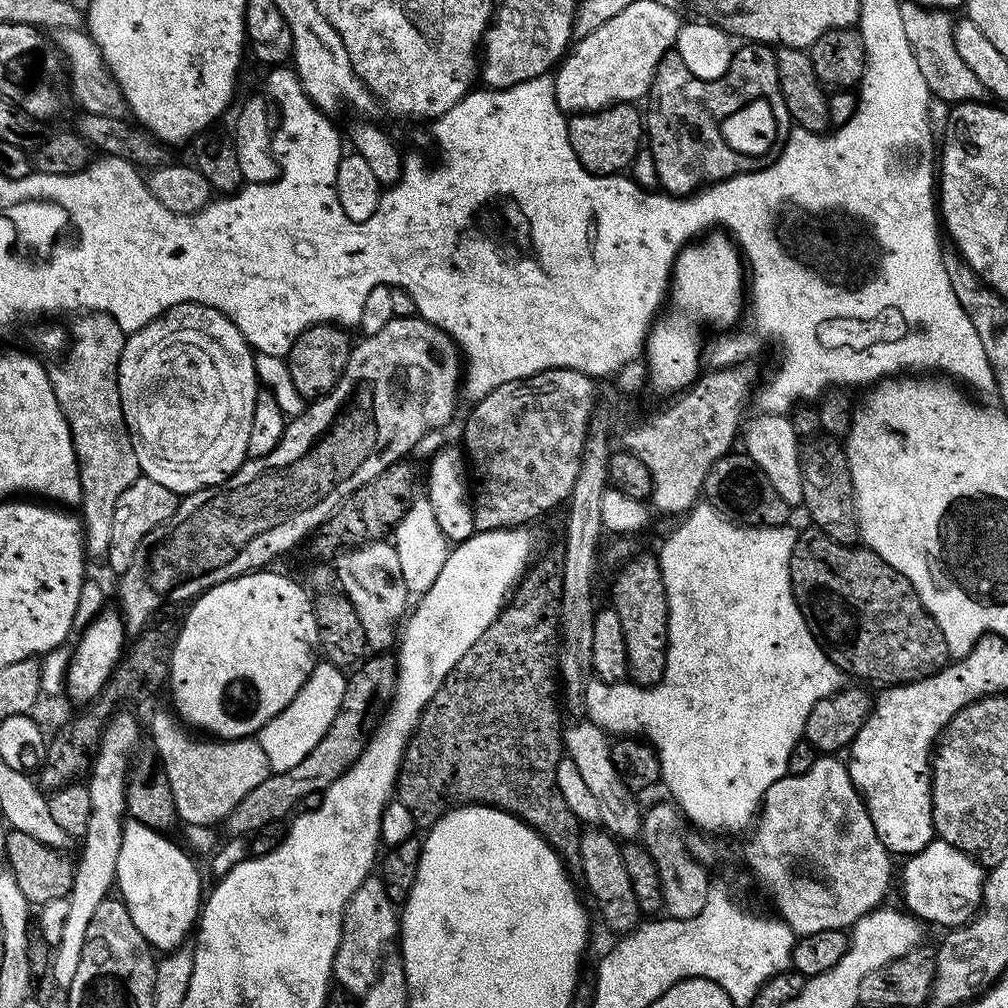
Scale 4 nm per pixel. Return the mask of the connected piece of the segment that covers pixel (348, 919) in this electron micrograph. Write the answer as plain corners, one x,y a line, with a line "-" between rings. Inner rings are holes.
379,875
367,876
362,886
354,890
350,902
346,902
344,907
340,945
332,963
335,983
354,998
363,998
376,980
376,975
380,972
380,961
391,949
388,947
391,944
393,947
399,931
398,908
386,894
386,886
380,880

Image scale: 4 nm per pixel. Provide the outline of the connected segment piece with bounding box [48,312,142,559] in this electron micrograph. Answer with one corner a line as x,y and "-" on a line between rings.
90,312
75,317
70,328
70,343
61,364
48,368
48,377
54,386
54,396
62,407
70,426
76,460
79,462
79,481
83,498
80,517
84,526
85,551
92,559
107,557
114,508
123,491
142,474
138,456
125,424
118,390
118,366
126,334
104,312

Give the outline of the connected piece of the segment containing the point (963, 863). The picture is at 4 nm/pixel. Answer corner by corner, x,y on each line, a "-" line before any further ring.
934,838
918,854
903,861
904,869
898,872
898,888
904,895
903,907
921,922
941,924
951,930
967,924
976,915
977,905
984,899
985,869
965,852
959,852
942,839

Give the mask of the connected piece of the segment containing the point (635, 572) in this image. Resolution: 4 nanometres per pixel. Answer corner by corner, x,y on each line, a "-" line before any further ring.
655,555
635,556
619,565
620,573
612,584
610,606
622,621
622,635
626,638
627,679
639,688
652,688
666,670
668,599
659,559

